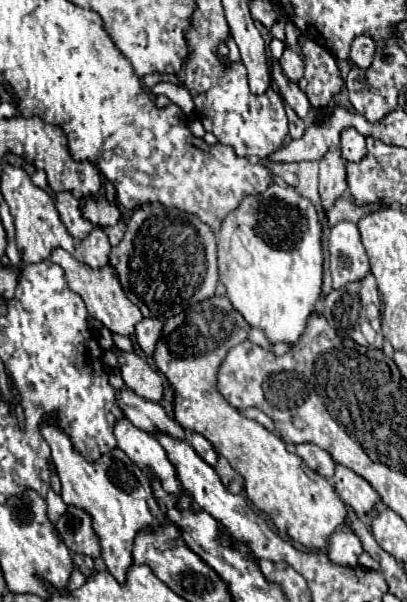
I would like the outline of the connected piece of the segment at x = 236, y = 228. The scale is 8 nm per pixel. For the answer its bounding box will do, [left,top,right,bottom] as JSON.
[217,184,322,344]

